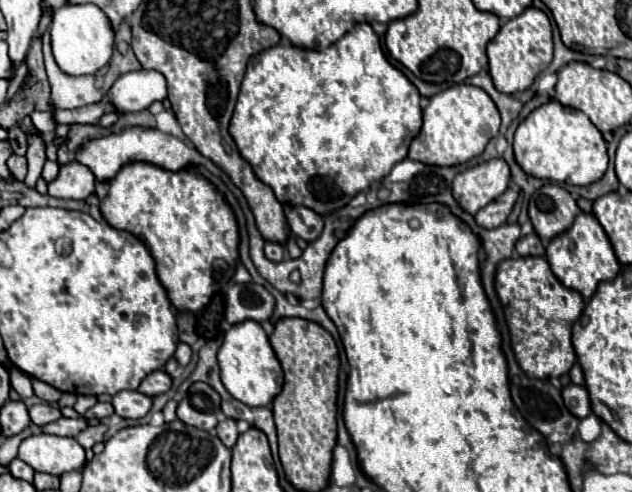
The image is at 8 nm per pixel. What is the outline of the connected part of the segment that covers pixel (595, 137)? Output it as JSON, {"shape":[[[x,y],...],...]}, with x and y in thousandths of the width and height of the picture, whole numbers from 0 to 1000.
{"shape":[[[870,203],[842,224],[823,248],[813,272],[813,317],[832,354],[908,378],[930,378],[946,370],[962,341],[959,289],[949,264],[924,228],[889,215],[880,203]]]}

